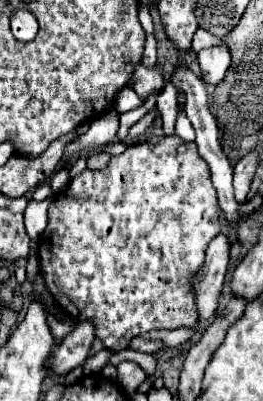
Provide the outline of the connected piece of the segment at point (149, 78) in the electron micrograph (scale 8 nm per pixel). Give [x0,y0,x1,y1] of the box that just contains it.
[131,65,161,99]

